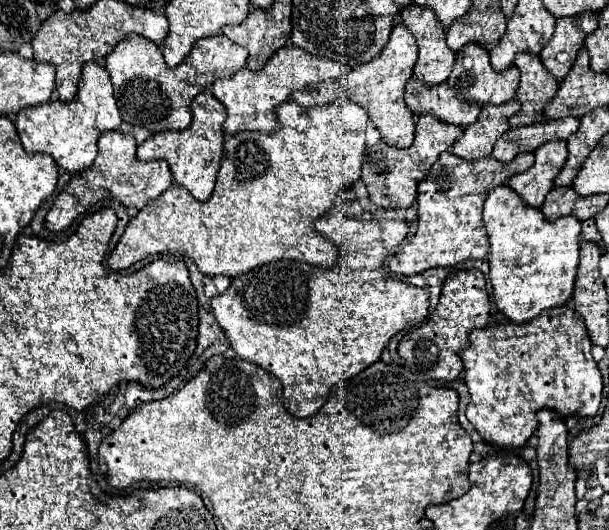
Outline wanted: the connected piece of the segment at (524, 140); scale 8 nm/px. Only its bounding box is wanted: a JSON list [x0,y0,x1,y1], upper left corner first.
[493,116,579,162]

